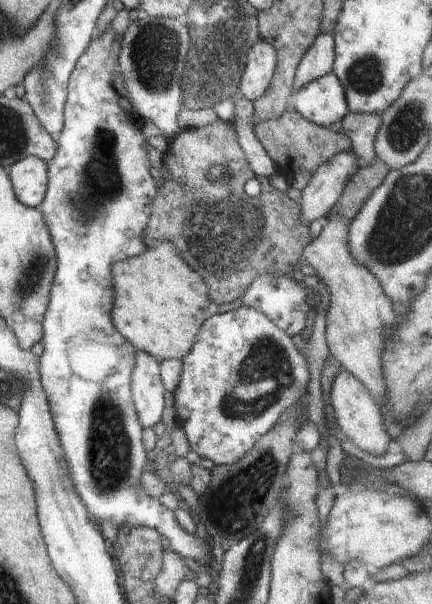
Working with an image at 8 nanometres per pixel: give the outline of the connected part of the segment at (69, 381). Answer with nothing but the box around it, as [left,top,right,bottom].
[38,27,211,567]

